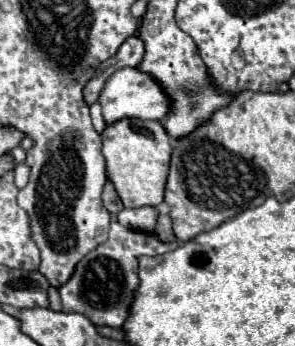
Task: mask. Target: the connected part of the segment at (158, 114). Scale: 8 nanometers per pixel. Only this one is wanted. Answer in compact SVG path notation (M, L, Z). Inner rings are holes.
M121 68L117 70L111 80L107 80L99 104L103 108L103 118L107 124L113 124L121 118L141 118L141 120L165 120L171 110L171 98L163 92L163 86L147 72L139 68Z

